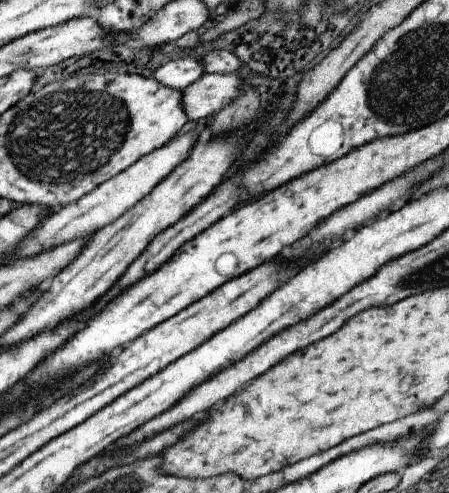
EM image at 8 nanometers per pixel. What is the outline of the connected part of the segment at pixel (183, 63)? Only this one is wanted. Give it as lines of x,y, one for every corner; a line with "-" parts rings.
201,55
197,56
197,58
188,56
184,58
180,57
177,60
170,60
156,69
153,78
168,88
183,91
188,85
196,82
205,73
203,62
199,60
199,57

